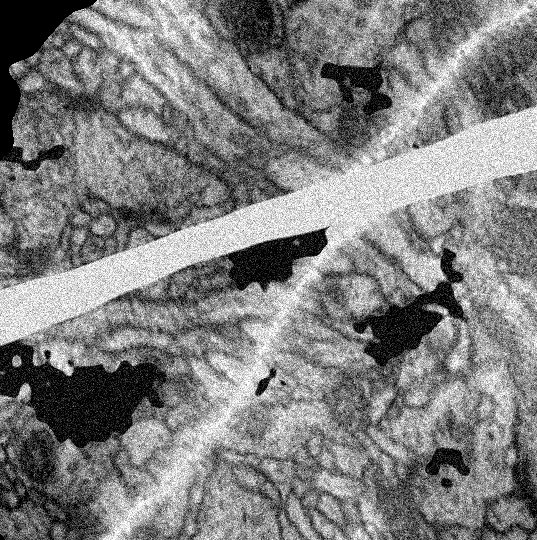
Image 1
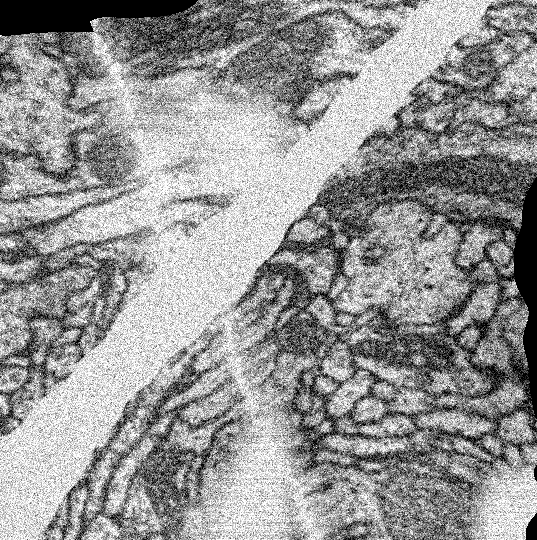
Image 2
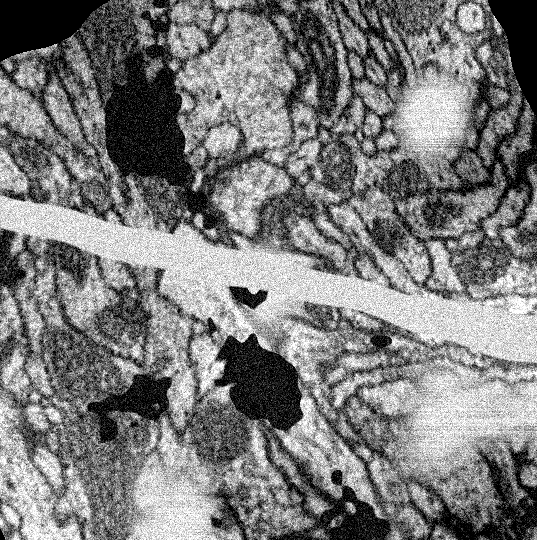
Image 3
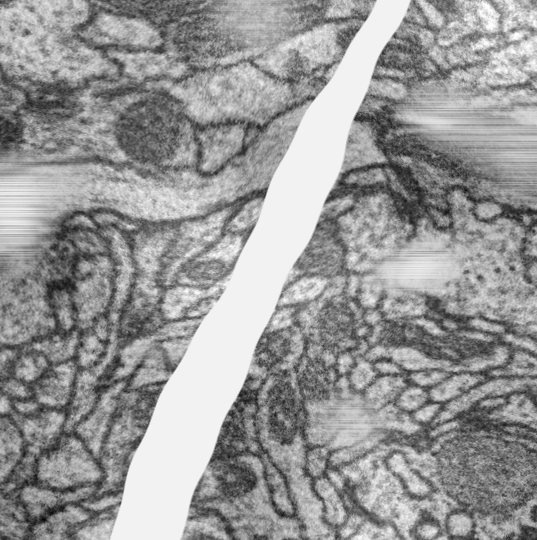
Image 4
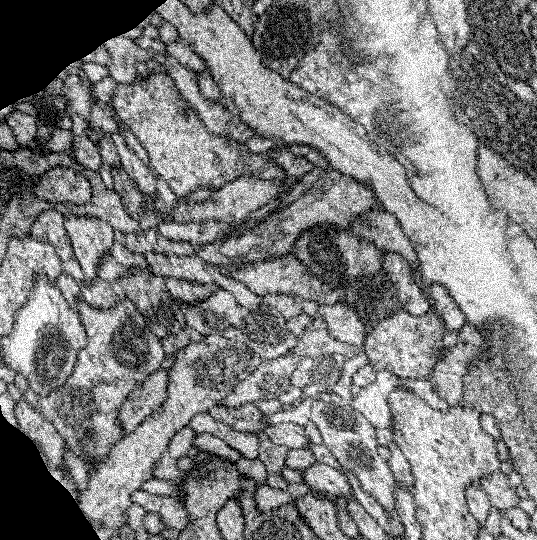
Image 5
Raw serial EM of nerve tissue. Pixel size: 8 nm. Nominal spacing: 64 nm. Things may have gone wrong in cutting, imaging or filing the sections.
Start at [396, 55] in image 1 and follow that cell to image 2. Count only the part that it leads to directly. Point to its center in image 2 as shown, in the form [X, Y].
[89, 92]

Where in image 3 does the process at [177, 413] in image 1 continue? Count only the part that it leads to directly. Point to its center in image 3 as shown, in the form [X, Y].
[468, 240]

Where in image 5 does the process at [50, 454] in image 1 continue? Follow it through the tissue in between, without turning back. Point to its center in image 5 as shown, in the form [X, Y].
[45, 338]

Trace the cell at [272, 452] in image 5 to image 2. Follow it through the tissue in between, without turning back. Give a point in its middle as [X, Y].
[344, 425]

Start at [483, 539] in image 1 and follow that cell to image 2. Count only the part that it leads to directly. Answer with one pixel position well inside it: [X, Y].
[487, 273]

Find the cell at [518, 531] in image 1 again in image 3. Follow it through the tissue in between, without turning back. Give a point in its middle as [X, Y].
[182, 12]

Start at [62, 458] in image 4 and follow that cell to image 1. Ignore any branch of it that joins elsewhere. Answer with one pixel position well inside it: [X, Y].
[62, 362]

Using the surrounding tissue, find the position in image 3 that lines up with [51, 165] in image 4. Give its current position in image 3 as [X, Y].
[309, 488]

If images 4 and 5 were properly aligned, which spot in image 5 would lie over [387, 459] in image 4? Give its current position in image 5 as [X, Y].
[240, 478]

